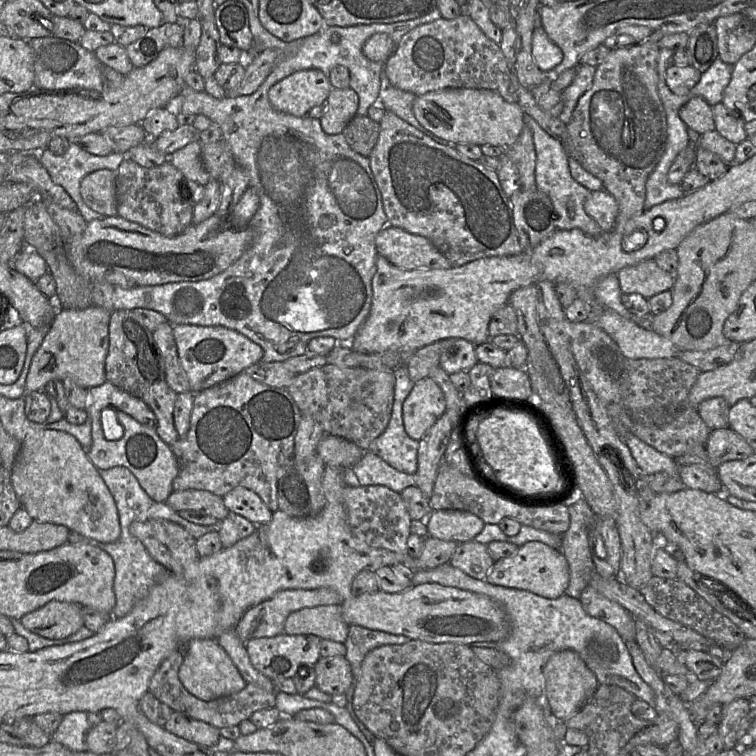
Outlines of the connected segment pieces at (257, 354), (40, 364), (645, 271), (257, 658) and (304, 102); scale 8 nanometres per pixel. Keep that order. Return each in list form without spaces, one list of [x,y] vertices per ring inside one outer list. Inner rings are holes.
[[[173,325],[178,357],[189,384],[190,392],[198,393],[214,387],[249,366],[261,362],[263,349],[245,335],[224,326]]]
[[[93,305],[83,310],[61,309],[56,311],[56,316],[41,346],[32,358],[25,392],[45,392],[44,388],[51,380],[71,379],[86,390],[104,384],[111,313],[102,307]]]
[[[654,259],[626,267],[617,276],[623,294],[639,294],[646,299],[670,291],[675,282],[674,274],[662,270]]]
[[[279,634],[274,637],[254,638],[245,643],[249,658],[255,669],[272,681],[293,678],[300,667],[313,667],[321,658],[321,638],[316,635],[289,635]]]
[[[306,69],[277,82],[268,97],[275,109],[301,117],[326,102],[332,89],[329,76],[318,69]]]

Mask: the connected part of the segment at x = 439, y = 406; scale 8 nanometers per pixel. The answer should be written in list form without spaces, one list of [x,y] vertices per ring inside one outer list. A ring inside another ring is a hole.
[[[429,376],[418,380],[402,405],[406,433],[420,441],[445,411],[446,400],[439,385]]]

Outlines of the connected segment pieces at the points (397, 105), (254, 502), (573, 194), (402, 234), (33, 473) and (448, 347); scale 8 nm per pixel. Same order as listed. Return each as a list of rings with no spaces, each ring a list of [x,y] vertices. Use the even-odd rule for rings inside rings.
[[[382,74],[381,87],[379,92],[379,105],[386,110],[395,113],[398,117],[417,128],[426,136],[435,140],[436,142],[453,147],[456,150],[456,143],[446,141],[435,136],[432,132],[425,129],[416,119],[413,113],[413,101],[416,95],[393,87],[388,78]]]
[[[235,488],[223,496],[223,502],[230,513],[238,514],[255,525],[268,523],[273,512],[253,491]]]
[[[529,115],[524,116],[524,125],[533,133],[536,151],[535,182],[537,189],[543,192],[551,201],[556,214],[557,230],[580,229],[586,235],[596,237],[603,233],[597,223],[586,214],[584,202],[591,193],[587,188],[576,182],[569,170],[569,156],[560,139],[548,134]]]
[[[387,225],[377,234],[375,244],[379,256],[403,269],[448,269],[452,267],[427,238],[391,225]]]
[[[58,430],[28,433],[20,444],[12,466],[11,483],[20,507],[24,508],[34,521],[66,526],[93,543],[115,542],[121,535],[117,507],[108,487],[81,444],[70,434]]]
[[[461,338],[442,340],[440,367],[449,375],[460,371],[468,372],[479,362],[475,348],[476,345]]]

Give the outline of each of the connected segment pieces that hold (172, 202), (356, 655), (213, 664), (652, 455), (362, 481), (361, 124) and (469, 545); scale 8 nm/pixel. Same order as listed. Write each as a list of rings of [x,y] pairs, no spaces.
[[[127,158],[120,164],[115,172],[115,177],[117,215],[119,217],[167,237],[181,234],[193,223],[195,203],[189,201],[187,188],[185,190],[187,194],[180,189],[181,181],[184,179],[185,183],[188,180],[170,161],[153,168],[145,168]]]
[[[349,625],[348,635],[344,642],[346,647],[344,657],[351,665],[353,679],[345,695],[348,702],[348,708],[352,717],[356,721],[356,725],[369,741],[374,739],[375,736],[356,716],[352,705],[354,691],[361,675],[362,661],[371,650],[377,647],[392,644],[405,644],[410,640],[410,638],[403,635],[395,635],[384,631],[371,630],[359,625]]]
[[[216,639],[190,640],[184,648],[184,659],[178,671],[178,677],[188,692],[203,701],[238,693],[247,685],[229,655]]]
[[[620,433],[621,439],[643,472],[644,476],[653,476],[660,472],[679,474],[679,464],[673,457],[661,453],[630,433]]]
[[[365,451],[362,458],[352,467],[360,486],[383,485],[401,493],[416,484],[416,474],[407,474],[390,466],[378,455]]]
[[[356,115],[345,127],[342,134],[350,148],[358,154],[369,157],[380,133],[380,124],[368,116]]]
[[[474,540],[460,543],[449,561],[450,565],[478,580],[485,580],[494,563],[487,545]]]

